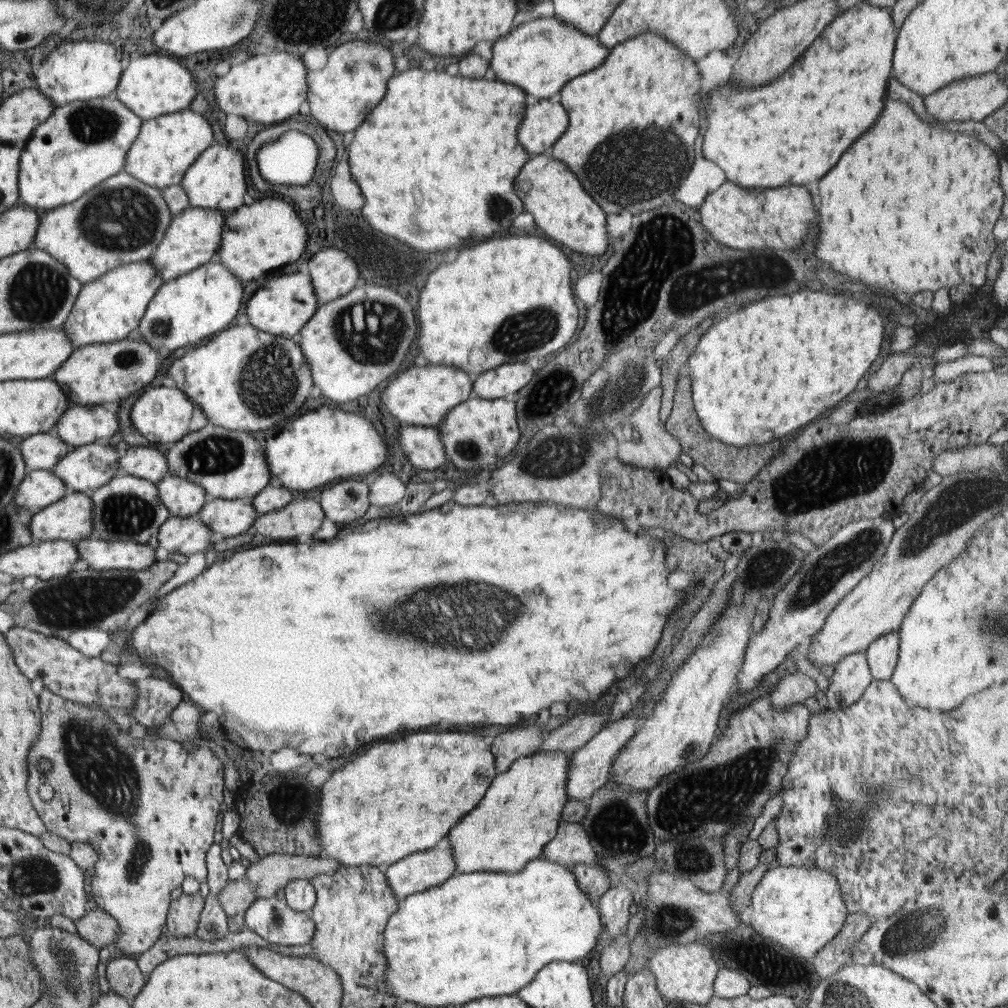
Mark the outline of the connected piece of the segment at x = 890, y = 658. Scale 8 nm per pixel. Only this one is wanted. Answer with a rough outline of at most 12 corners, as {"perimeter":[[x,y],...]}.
{"perimeter":[[899,632],[867,648],[873,680],[890,680],[898,662]]}

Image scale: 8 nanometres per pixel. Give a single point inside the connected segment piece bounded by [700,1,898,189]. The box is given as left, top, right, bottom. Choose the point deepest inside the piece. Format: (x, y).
(801, 124)

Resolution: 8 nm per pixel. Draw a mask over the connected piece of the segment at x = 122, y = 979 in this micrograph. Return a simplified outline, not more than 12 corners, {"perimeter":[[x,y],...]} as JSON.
{"perimeter":[[115,956],[106,971],[131,1002],[146,984],[135,957]]}

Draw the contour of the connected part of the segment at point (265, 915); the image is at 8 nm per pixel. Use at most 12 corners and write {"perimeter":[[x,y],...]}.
{"perimeter":[[276,895],[257,898],[245,927],[269,944],[311,944],[310,912]]}

